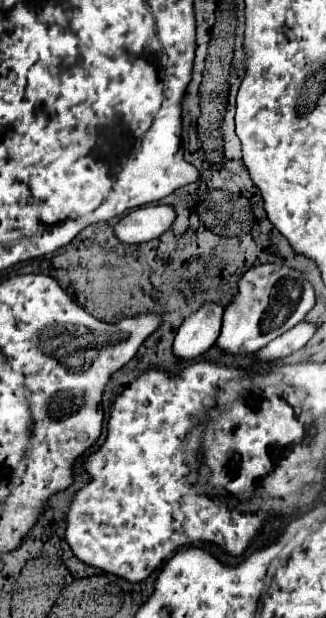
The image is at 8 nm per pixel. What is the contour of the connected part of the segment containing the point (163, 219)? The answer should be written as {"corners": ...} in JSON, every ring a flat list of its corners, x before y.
{"corners":[[160,204,160,206,144,206,132,210,128,216,124,216,114,232,118,240,126,244,142,244,160,238,176,220,176,210,172,206]]}

